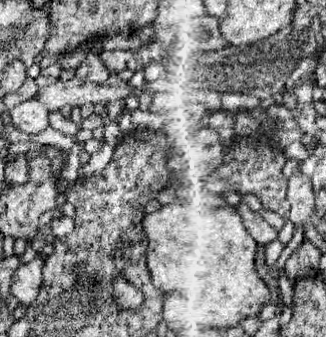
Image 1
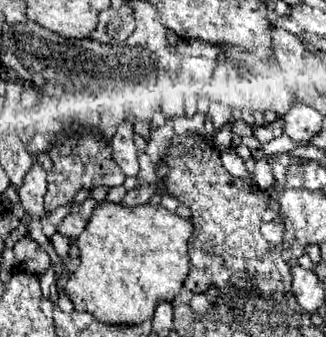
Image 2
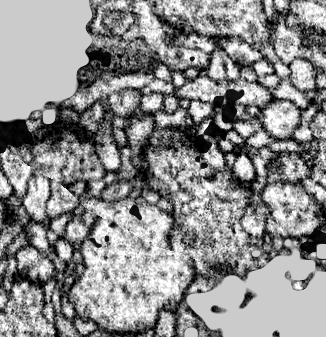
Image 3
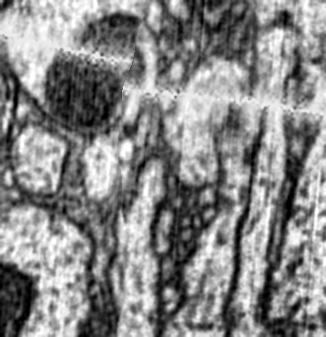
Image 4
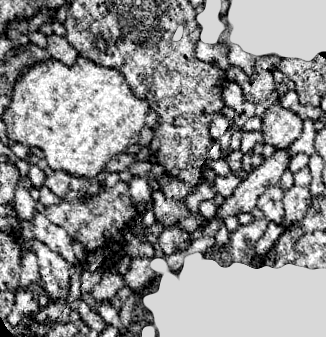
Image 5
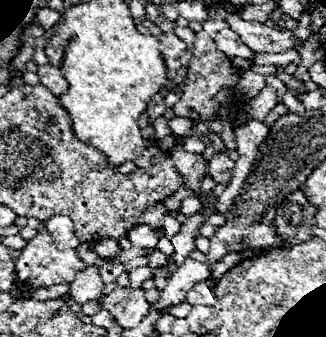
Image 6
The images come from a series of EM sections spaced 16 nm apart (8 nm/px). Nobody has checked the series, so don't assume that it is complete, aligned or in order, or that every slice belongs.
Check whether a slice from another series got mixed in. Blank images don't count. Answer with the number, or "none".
4

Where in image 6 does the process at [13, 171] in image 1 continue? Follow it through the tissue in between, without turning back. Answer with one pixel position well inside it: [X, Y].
[86, 285]

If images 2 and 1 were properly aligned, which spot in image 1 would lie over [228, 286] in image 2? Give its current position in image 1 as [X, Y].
[105, 280]

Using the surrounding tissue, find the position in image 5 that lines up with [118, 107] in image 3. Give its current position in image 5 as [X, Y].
[166, 240]

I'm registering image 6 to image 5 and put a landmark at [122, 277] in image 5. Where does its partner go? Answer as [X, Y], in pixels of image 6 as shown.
[255, 117]

